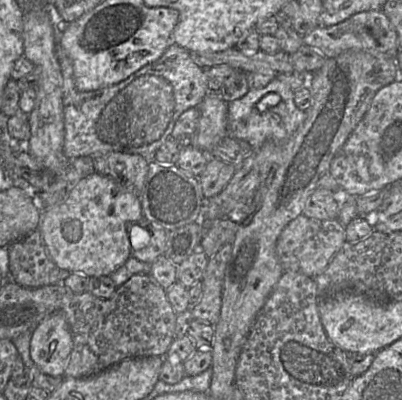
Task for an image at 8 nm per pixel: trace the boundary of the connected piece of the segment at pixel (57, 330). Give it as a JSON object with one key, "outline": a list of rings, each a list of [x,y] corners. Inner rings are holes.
{"outline":[[[61,311],[46,316],[32,333],[30,357],[46,375],[63,377],[72,349],[72,334]]]}

